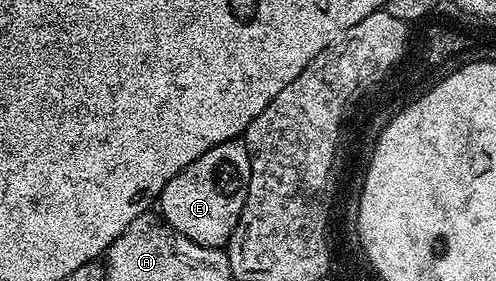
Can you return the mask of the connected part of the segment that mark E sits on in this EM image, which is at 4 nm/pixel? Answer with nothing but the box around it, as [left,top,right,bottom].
[157,137,251,247]

